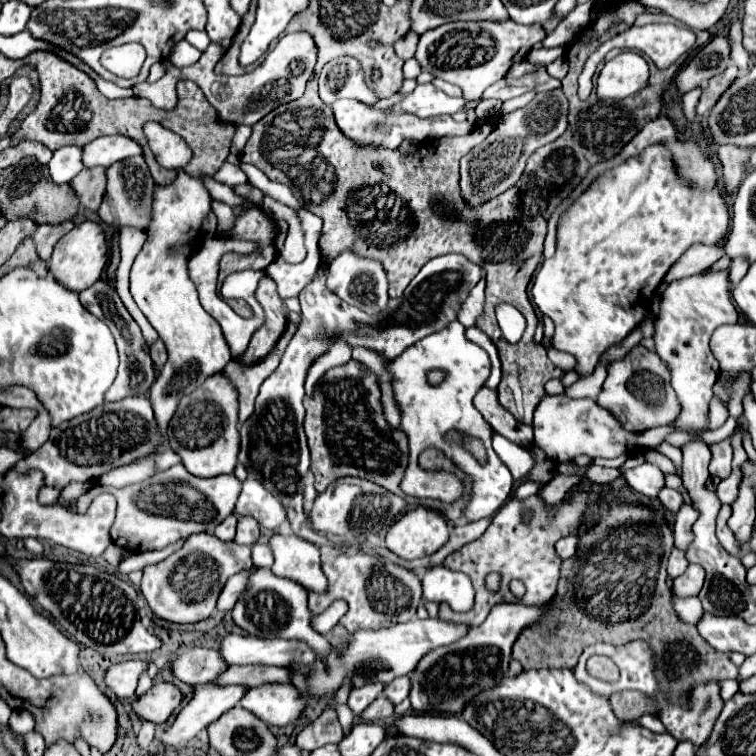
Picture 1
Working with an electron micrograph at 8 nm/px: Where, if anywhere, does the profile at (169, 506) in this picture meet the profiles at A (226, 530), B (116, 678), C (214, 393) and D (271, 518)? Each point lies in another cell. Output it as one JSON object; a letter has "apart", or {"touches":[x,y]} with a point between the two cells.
{"A":{"touches":[221,522]},"B":"apart","C":{"touches":[201,476]},"D":{"touches":[237,496]}}

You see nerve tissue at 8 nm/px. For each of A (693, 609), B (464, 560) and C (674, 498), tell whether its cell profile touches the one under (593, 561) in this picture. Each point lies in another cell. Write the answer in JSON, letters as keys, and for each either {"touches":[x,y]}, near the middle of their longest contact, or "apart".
{"A":{"touches":[676,613]},"B":{"touches":[557,583]},"C":{"touches":[663,506]}}

